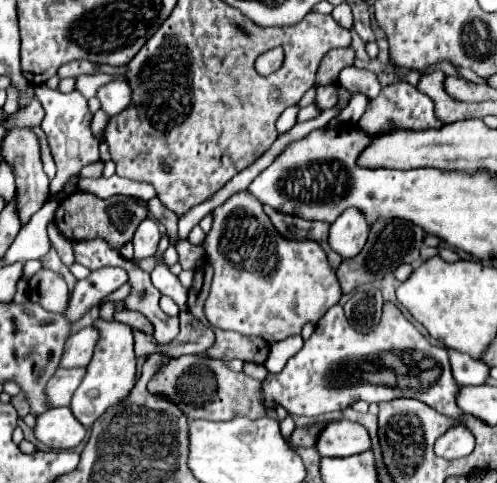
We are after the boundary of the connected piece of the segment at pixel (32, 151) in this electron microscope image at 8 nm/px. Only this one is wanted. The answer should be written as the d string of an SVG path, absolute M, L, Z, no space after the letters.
M19 128L19 130L7 130L7 136L3 140L3 156L11 164L15 182L17 182L17 208L19 208L19 218L25 224L47 200L49 194L49 178L43 170L41 156L39 156L39 142L37 136L29 128Z

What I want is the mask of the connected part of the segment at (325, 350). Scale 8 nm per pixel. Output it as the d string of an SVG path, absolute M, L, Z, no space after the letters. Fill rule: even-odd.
M385 302L383 304L383 316L381 316L381 322L379 322L379 326L373 330L373 332L369 332L369 334L359 334L355 328L351 328L349 326L349 322L347 322L347 318L345 318L345 314L343 314L343 308L337 304L337 306L333 306L321 320L319 320L319 324L315 326L315 332L311 334L311 338L309 340L305 340L305 346L295 354L295 356L291 356L289 360L287 360L287 364L285 364L285 368L283 368L283 372L281 374L277 374L277 376L273 376L273 374L269 374L267 376L267 380L263 382L263 392L265 392L265 406L267 408L271 408L271 406L275 406L275 404L281 404L289 414L305 414L305 416L319 416L319 414L325 414L325 412L339 412L339 410L343 410L343 408L347 408L347 406L351 406L353 402L357 402L357 400L365 400L365 402L383 402L383 400L393 400L393 398L417 398L417 400L421 400L421 402L425 402L425 404L429 404L431 408L435 408L437 412L441 412L441 414L445 414L447 418L453 418L453 420L459 420L459 426L455 426L455 428L449 428L443 436L441 436L441 440L437 440L435 442L435 454L437 456L441 456L441 458L447 458L447 460L453 460L453 458L461 458L461 456L469 455L474 447L475 447L475 438L471 433L471 430L467 430L467 426L461 422L461 418L465 416L465 412L455 404L455 392L459 392L459 384L455 384L455 378L451 376L451 364L449 364L449 360L447 360L447 350L443 348L443 346L433 346L405 316L403 316L403 312L393 304L393 302ZM383 352L405 352L405 358L409 358L409 376L411 376L411 368L415 368L415 388L387 388L387 386L383 386L383 384L367 384L365 380L359 380L359 376L363 378L363 372L369 372L369 370L373 370L373 366L377 368L377 366L381 366L381 360L379 360L379 356L383 356Z

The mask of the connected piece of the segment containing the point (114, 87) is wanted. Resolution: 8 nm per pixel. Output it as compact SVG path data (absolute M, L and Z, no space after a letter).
M113 80L97 90L97 98L101 102L101 110L107 112L109 116L115 116L121 110L125 110L127 104L131 102L131 88L127 82Z

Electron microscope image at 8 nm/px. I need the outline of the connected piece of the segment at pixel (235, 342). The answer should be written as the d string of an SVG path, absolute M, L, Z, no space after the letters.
M213 328L217 340L215 344L207 350L207 356L213 360L243 360L243 362L253 362L253 364L265 364L269 356L269 344L263 338L247 338L237 332L229 330L219 330Z

